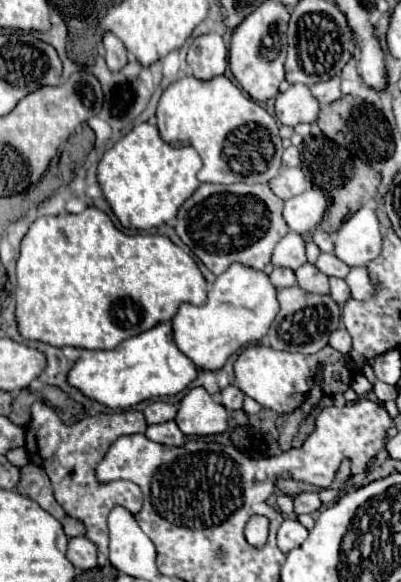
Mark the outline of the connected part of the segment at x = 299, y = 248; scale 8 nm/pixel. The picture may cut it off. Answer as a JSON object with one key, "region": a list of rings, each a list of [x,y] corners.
{"region":[[[288,232],[276,244],[276,248],[272,252],[272,264],[276,268],[290,268],[290,270],[298,270],[302,264],[306,264],[302,236],[294,234],[294,232]]]}

